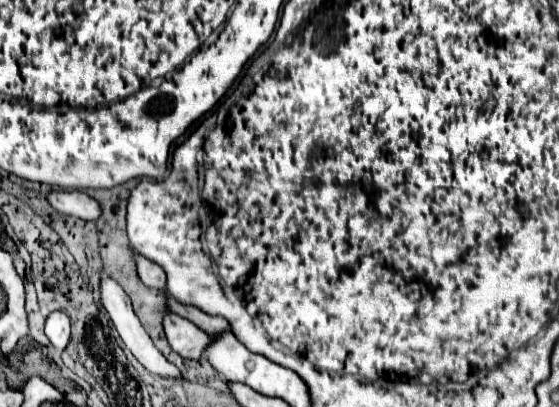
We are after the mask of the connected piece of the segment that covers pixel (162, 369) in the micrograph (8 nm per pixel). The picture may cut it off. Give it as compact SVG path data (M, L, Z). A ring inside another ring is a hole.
M104 277L104 279L102 279L102 285L100 285L100 293L102 293L102 305L104 305L104 309L108 311L108 315L110 315L112 323L114 323L118 335L122 337L124 345L132 351L132 355L134 355L134 357L136 357L136 359L138 359L150 373L154 373L154 375L158 375L158 377L166 377L166 379L184 379L182 373L178 371L178 367L172 365L172 363L170 363L170 361L156 349L156 345L152 343L150 335L144 331L140 319L138 319L136 313L132 311L130 297L124 293L124 289L122 289L114 279Z

